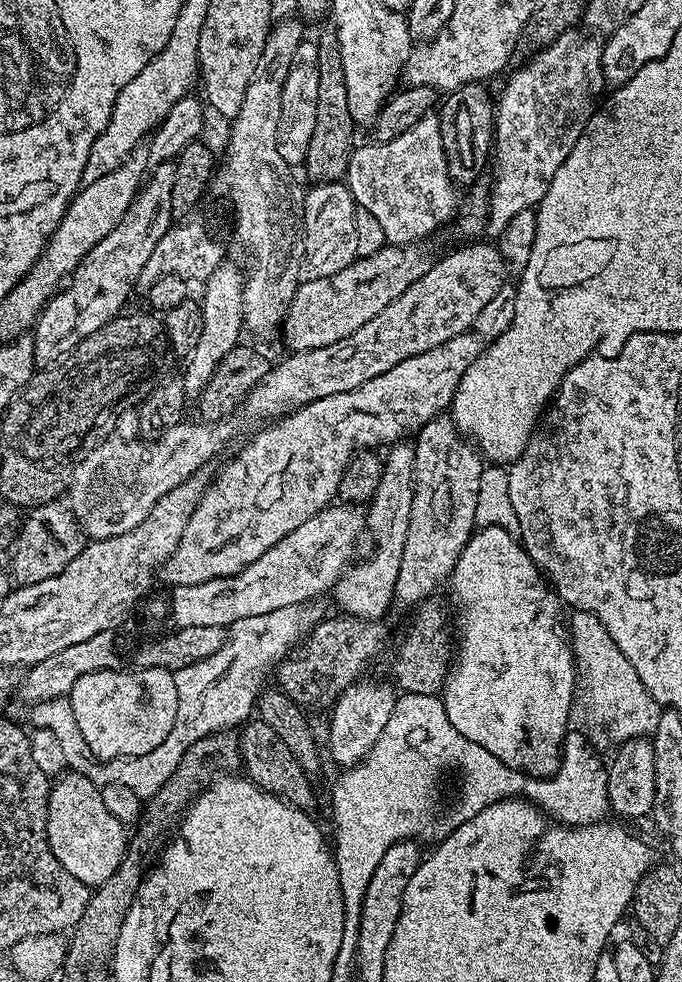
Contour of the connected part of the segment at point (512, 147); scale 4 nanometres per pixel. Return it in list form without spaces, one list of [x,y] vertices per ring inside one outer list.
[[[584,30],[564,32],[554,43],[533,51],[532,57],[509,78],[494,108],[496,181],[490,184],[488,194],[489,237],[498,238],[514,214],[539,205],[548,183],[558,174],[558,166],[574,150],[574,142],[584,133],[597,107],[596,95],[606,88],[603,53],[595,35]]]

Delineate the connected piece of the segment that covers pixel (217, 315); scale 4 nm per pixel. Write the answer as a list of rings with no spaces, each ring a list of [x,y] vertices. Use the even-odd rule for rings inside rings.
[[[231,262],[221,264],[218,270],[203,285],[204,296],[200,300],[202,310],[202,334],[198,338],[198,346],[183,361],[184,394],[188,398],[199,397],[206,382],[214,378],[214,370],[218,370],[218,362],[230,354],[241,343],[240,332],[245,331],[244,311],[242,310],[242,298],[244,297],[245,273],[240,272]]]

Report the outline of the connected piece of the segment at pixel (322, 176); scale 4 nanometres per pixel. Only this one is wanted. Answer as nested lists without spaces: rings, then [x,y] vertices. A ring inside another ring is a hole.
[[[328,30],[315,37],[318,46],[318,111],[314,121],[314,135],[310,150],[306,150],[303,171],[308,171],[312,184],[335,184],[348,174],[352,157],[354,125],[350,118],[350,105],[346,102],[346,74],[342,71],[342,50],[335,31]]]

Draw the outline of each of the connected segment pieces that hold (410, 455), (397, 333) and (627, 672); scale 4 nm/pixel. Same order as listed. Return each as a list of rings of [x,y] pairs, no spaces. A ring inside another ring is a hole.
[[[397,442],[387,452],[378,490],[366,508],[366,532],[372,535],[372,553],[360,565],[349,567],[334,589],[334,597],[340,603],[339,611],[365,622],[379,621],[384,618],[380,616],[387,614],[388,607],[393,607],[402,546],[406,546],[406,530],[412,509],[414,447],[408,442]]]
[[[464,242],[449,256],[437,259],[418,282],[394,298],[382,314],[370,318],[366,326],[358,326],[350,338],[314,350],[292,352],[281,364],[273,363],[266,378],[244,399],[242,412],[248,416],[283,417],[318,398],[354,390],[362,382],[386,374],[398,362],[406,362],[414,354],[426,354],[426,350],[434,350],[434,346],[442,346],[442,342],[450,342],[450,338],[469,331],[482,306],[506,284],[506,265],[499,247],[495,243],[476,243],[480,242]]]
[[[576,610],[571,615],[570,643],[572,654],[576,657],[578,688],[582,696],[584,692],[584,704],[588,707],[588,724],[593,732],[591,735],[597,741],[609,740],[613,746],[619,746],[628,740],[652,734],[662,708],[657,704],[656,697],[649,694],[646,686],[642,686],[638,670],[634,670],[626,654],[618,650],[606,626],[602,626],[594,614]]]

